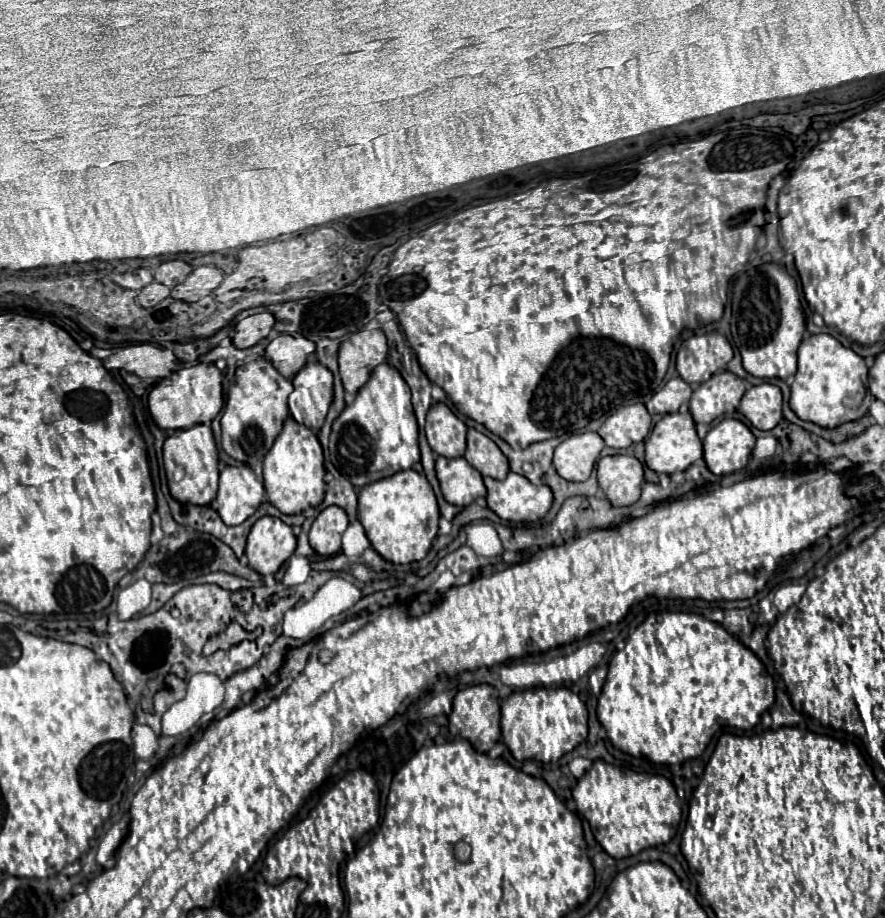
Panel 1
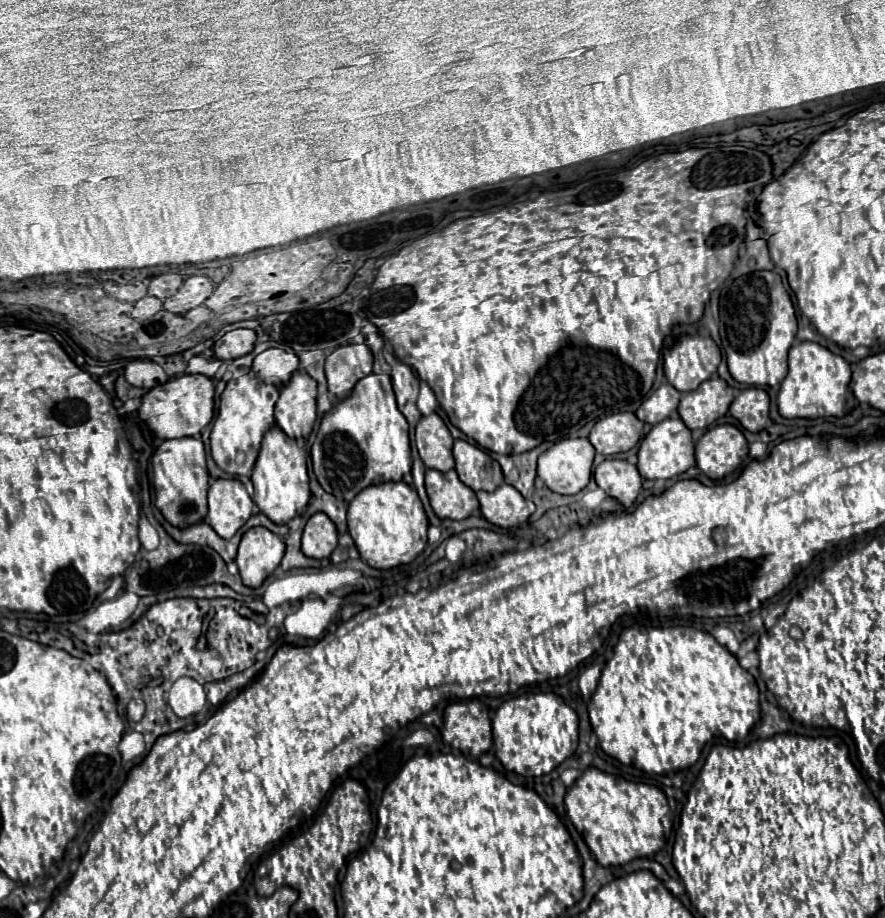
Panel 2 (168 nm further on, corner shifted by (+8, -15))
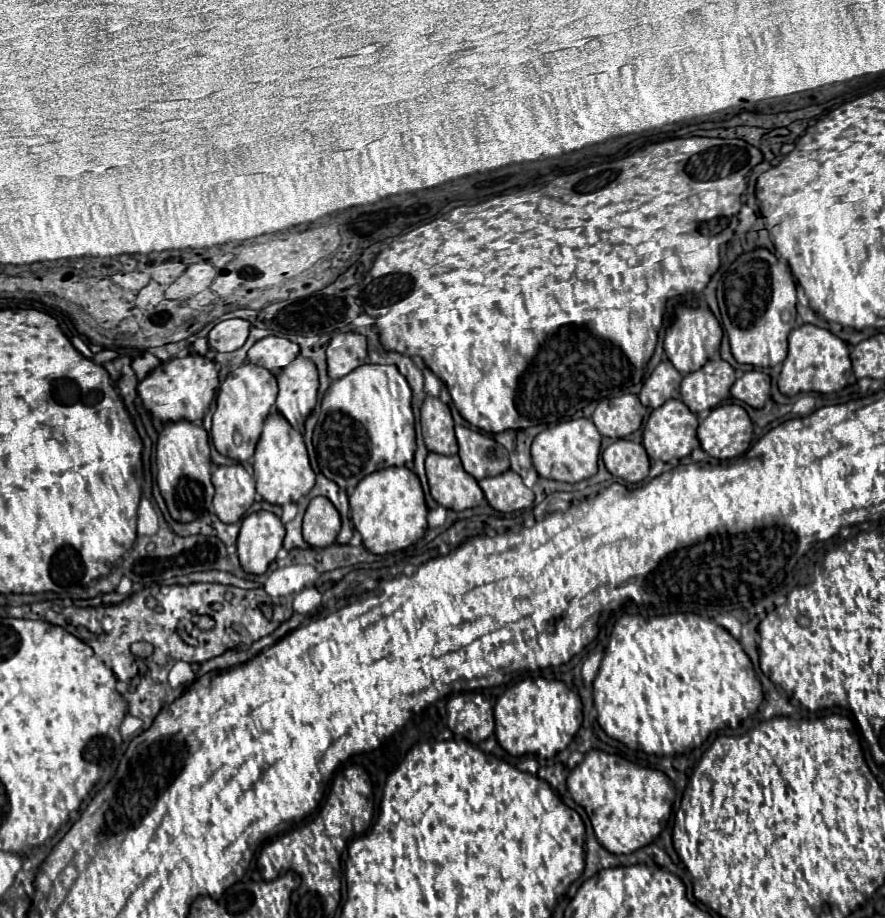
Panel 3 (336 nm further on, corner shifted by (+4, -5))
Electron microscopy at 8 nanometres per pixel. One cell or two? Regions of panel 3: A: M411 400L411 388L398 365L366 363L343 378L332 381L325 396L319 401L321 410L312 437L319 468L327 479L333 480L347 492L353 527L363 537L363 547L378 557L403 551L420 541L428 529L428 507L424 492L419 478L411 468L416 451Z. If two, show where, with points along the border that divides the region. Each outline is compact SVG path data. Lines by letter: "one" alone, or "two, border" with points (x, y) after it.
A: two, border (410, 466), (391, 465), (377, 469), (365, 475), (349, 495)

